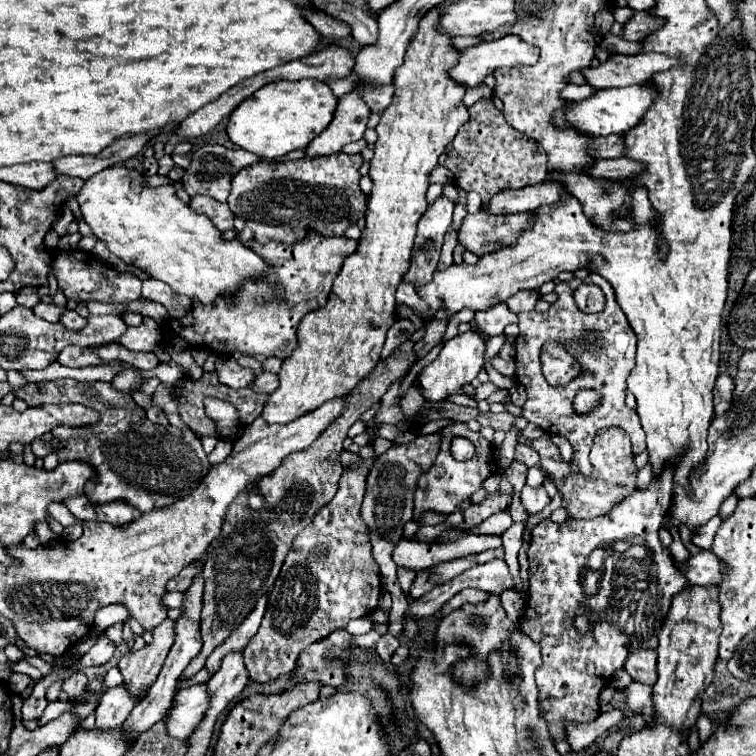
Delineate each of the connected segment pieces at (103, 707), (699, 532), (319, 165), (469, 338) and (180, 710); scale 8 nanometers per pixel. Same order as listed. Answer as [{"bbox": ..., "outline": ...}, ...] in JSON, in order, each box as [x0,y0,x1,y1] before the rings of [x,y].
[{"bbox":[95,685,139,731],"outline":[[[123,685],[109,689],[103,695],[103,701],[99,703],[99,709],[95,709],[95,729],[99,731],[113,731],[123,725],[127,719],[127,713],[137,705],[139,701],[131,701],[127,693],[123,693]]]},{"bbox":[692,516,723,551],"outline":[[[715,516],[705,525],[697,528],[692,538],[693,543],[704,551],[710,550],[712,548],[714,536],[721,526],[721,523],[723,523],[723,520],[719,516]]]},{"bbox":[229,153,367,243],"outline":[[[333,153],[331,157],[311,157],[285,163],[255,163],[241,169],[231,179],[229,209],[243,217],[255,231],[255,239],[295,243],[309,229],[325,237],[341,237],[349,225],[355,225],[367,211],[367,197],[359,189],[361,155]]]},{"bbox":[419,331,485,401],"outline":[[[475,331],[461,333],[451,341],[447,341],[439,357],[419,373],[419,385],[421,385],[423,397],[427,401],[445,401],[451,395],[457,395],[457,393],[461,395],[463,387],[469,385],[483,369],[483,353],[485,353],[485,341]]]},{"bbox":[165,685,207,739],"outline":[[[193,685],[175,693],[165,717],[167,733],[175,739],[187,739],[199,723],[199,717],[203,717],[203,713],[207,711],[207,705],[207,685]]]}]

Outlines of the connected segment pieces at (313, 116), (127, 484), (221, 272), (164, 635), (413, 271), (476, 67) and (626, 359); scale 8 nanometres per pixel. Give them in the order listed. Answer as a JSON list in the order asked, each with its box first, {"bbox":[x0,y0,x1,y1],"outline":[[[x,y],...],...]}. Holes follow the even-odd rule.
[{"bbox":[227,81,337,157],"outline":[[[275,81],[247,97],[227,121],[227,137],[233,145],[259,157],[283,157],[293,149],[307,147],[333,119],[337,97],[323,81]]]},{"bbox":[79,363,211,511],"outline":[[[121,363],[121,365],[125,365],[125,371],[119,373],[111,383],[115,383],[117,389],[123,389],[123,391],[117,391],[111,383],[99,383],[97,385],[99,415],[101,415],[99,425],[79,427],[79,431],[81,431],[81,435],[85,435],[85,443],[87,443],[87,447],[85,447],[87,461],[85,463],[89,463],[97,473],[91,481],[87,481],[85,495],[87,495],[89,503],[93,503],[93,505],[125,501],[139,511],[151,511],[155,507],[165,507],[169,503],[175,503],[175,501],[183,499],[187,493],[191,493],[201,483],[201,479],[207,475],[211,465],[207,461],[207,455],[201,447],[199,437],[189,427],[179,429],[173,425],[155,425],[145,417],[143,409],[139,409],[139,405],[135,405],[135,401],[129,395],[129,391],[135,385],[139,385],[139,381],[143,381],[143,379],[137,375],[137,371],[131,365],[127,365],[127,363]]]},{"bbox":[75,165,267,303],"outline":[[[113,165],[91,179],[83,183],[79,193],[75,195],[83,221],[91,227],[93,235],[101,241],[105,241],[107,249],[121,257],[127,265],[137,267],[147,271],[153,279],[159,279],[167,283],[173,291],[187,295],[187,297],[197,297],[201,303],[213,303],[219,295],[225,295],[227,299],[235,289],[239,289],[247,279],[257,279],[261,273],[265,273],[267,261],[259,259],[257,253],[247,249],[239,239],[233,241],[223,241],[221,233],[211,225],[211,219],[197,215],[191,211],[177,195],[173,185],[159,185],[151,187],[145,183],[143,173],[129,169],[125,165]]]},{"bbox":[117,619,175,699],"outline":[[[165,619],[151,631],[153,633],[151,645],[145,645],[135,653],[125,653],[119,659],[117,667],[123,675],[123,685],[133,697],[143,699],[151,685],[155,683],[155,677],[159,675],[159,669],[163,667],[163,661],[167,657],[167,649],[171,649],[171,641],[175,639],[173,627],[175,621]]]},{"bbox":[405,195,455,287],"outline":[[[439,195],[427,207],[425,215],[419,221],[415,247],[413,247],[413,255],[411,255],[411,267],[405,273],[405,281],[415,283],[415,287],[429,283],[437,269],[443,237],[451,223],[453,205],[455,203],[449,197]]]},{"bbox":[449,35,540,87],"outline":[[[513,35],[479,43],[475,47],[461,49],[459,61],[449,69],[449,77],[457,85],[475,87],[485,75],[493,73],[499,67],[519,67],[534,65],[538,61],[540,50]]]},{"bbox":[515,273,645,475],"outline":[[[589,273],[583,279],[583,283],[593,283],[597,287],[601,287],[601,291],[605,293],[607,303],[601,313],[587,315],[575,305],[573,291],[575,291],[575,287],[581,285],[581,279],[557,283],[555,285],[557,301],[549,307],[549,311],[519,313],[519,323],[517,323],[519,337],[515,339],[515,347],[517,347],[515,381],[519,381],[527,393],[527,401],[523,405],[523,417],[529,423],[539,425],[543,431],[547,429],[549,433],[559,433],[559,435],[567,437],[573,447],[573,459],[577,461],[579,471],[583,471],[583,475],[587,475],[587,473],[591,473],[589,449],[591,449],[595,435],[601,429],[607,429],[607,427],[623,429],[631,437],[635,455],[645,451],[645,433],[641,429],[637,413],[625,405],[625,391],[627,391],[625,379],[631,373],[631,367],[635,367],[637,337],[635,337],[629,321],[625,319],[625,313],[619,309],[619,305],[615,301],[615,293],[609,287],[609,283],[595,273]],[[553,339],[563,341],[567,345],[567,351],[573,357],[577,357],[579,363],[583,365],[583,373],[579,377],[575,377],[575,381],[569,381],[565,387],[559,387],[559,389],[547,385],[547,381],[541,373],[541,361],[539,361],[539,349],[543,347],[543,343],[553,341]],[[579,389],[595,389],[601,393],[599,409],[595,409],[595,413],[587,413],[587,417],[579,417],[571,409],[571,401]]]}]

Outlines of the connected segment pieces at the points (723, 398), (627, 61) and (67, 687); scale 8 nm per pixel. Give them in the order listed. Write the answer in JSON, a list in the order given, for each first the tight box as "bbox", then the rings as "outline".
[{"bbox":[713,375,733,417],"outline":[[[719,375],[717,385],[715,385],[715,415],[713,417],[721,417],[729,407],[731,407],[731,391],[733,391],[733,381],[731,377]]]},{"bbox":[581,53,679,89],"outline":[[[661,53],[611,55],[599,67],[587,67],[581,73],[587,85],[591,85],[593,89],[609,89],[609,87],[643,85],[651,79],[653,73],[667,71],[675,65],[679,65],[675,57],[667,57]]]},{"bbox":[63,671,87,697],"outline":[[[77,671],[77,673],[73,673],[73,675],[69,675],[65,681],[63,681],[63,691],[69,695],[69,697],[77,697],[79,693],[83,693],[83,689],[87,687],[87,677],[85,677],[85,673],[81,673],[81,671]]]}]

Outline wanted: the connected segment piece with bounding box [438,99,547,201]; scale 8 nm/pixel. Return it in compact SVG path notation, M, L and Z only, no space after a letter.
M481 99L475 105L469 107L471 119L457 131L455 139L447 145L443 155L439 157L438 164L443 167L457 169L469 169L457 171L457 175L463 175L461 187L467 191L477 191L483 201L489 201L495 193L505 189L521 189L531 183L541 183L547 177L547 155L543 149L531 141L529 137L523 137L523 133L511 129L507 125L503 113L495 109L491 99Z

